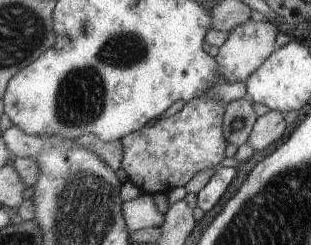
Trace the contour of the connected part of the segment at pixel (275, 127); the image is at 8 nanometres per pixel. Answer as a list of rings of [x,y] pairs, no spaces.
[[[269,111],[260,116],[251,130],[247,144],[254,151],[264,150],[270,144],[284,136],[288,124],[284,121],[284,114],[280,111]]]

